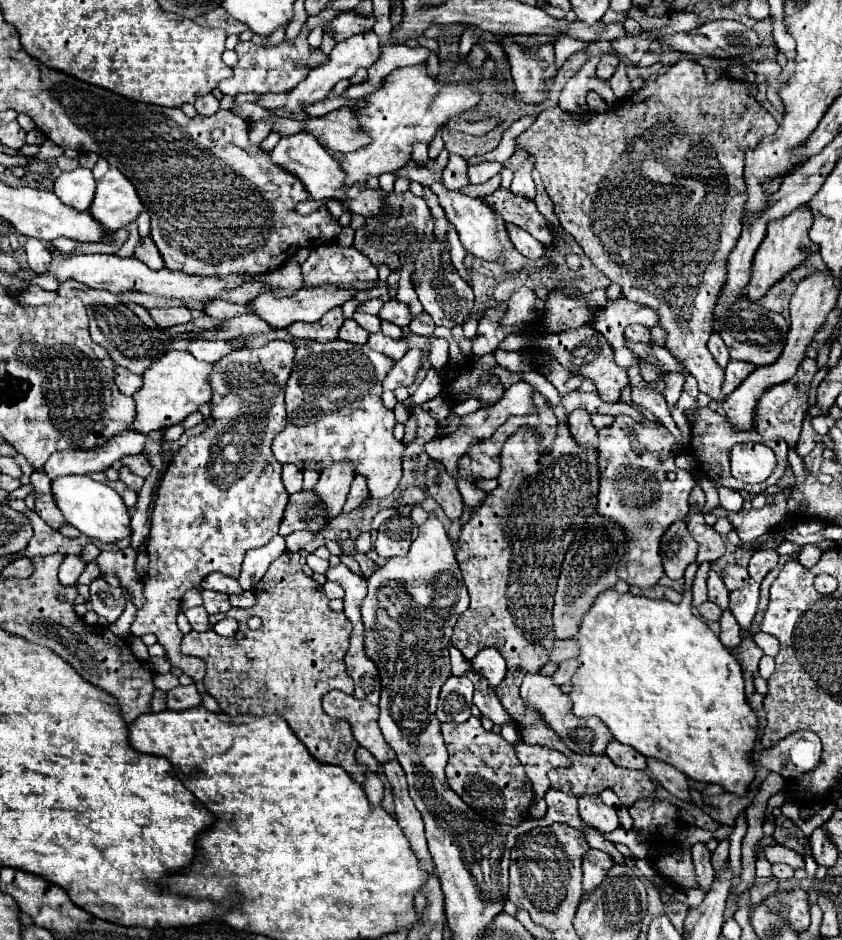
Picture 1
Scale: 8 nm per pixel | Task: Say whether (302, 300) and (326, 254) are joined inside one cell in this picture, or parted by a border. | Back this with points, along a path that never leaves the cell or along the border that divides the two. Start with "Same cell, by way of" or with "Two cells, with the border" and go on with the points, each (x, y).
Two cells, with the border (304, 288), (322, 286), (341, 286), (348, 287), (351, 289), (354, 285), (367, 284), (368, 282), (376, 282), (376, 280), (378, 280)

